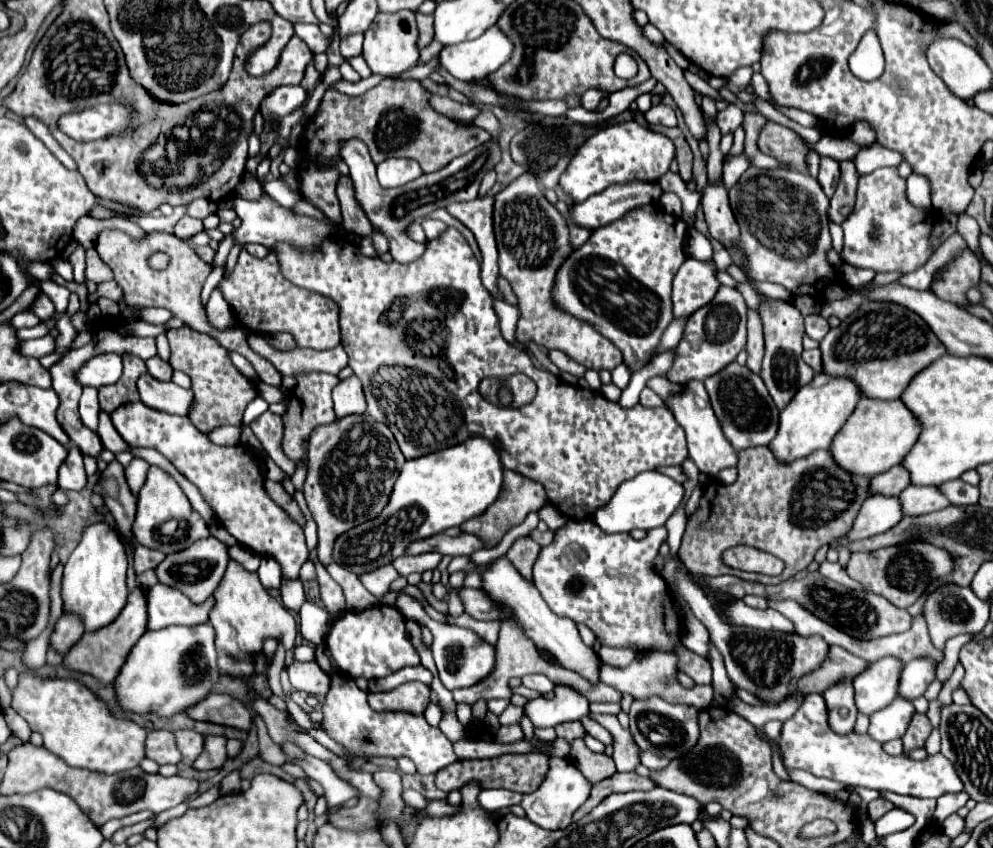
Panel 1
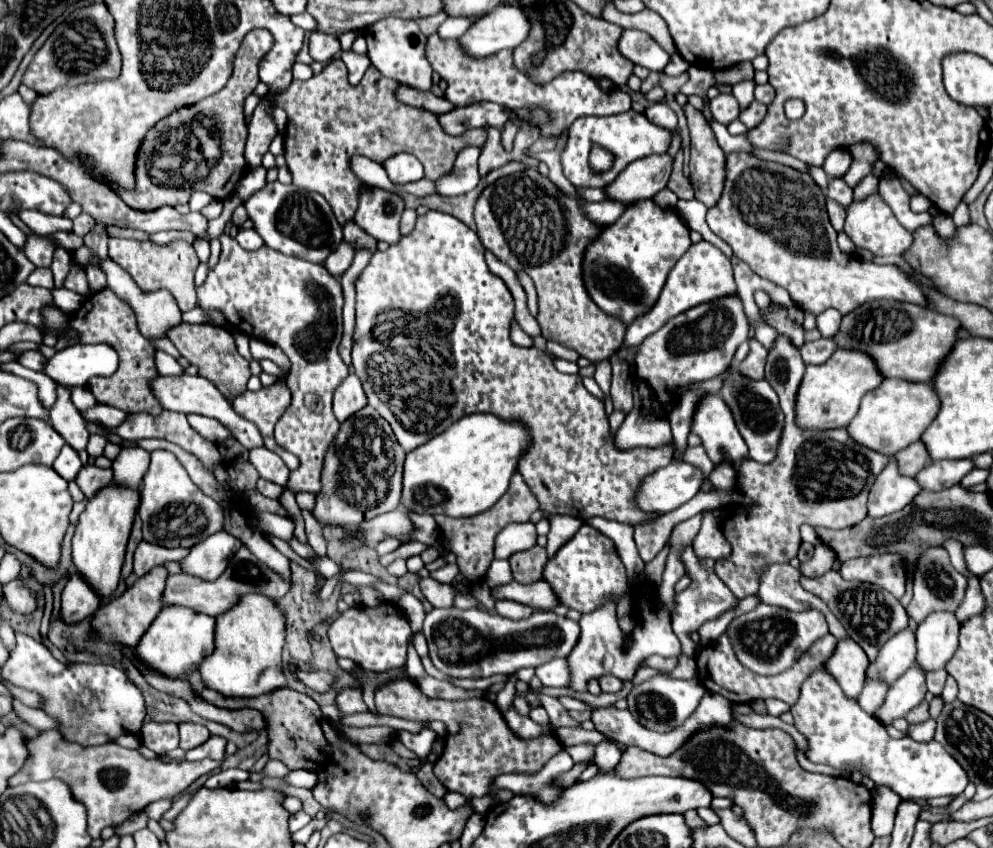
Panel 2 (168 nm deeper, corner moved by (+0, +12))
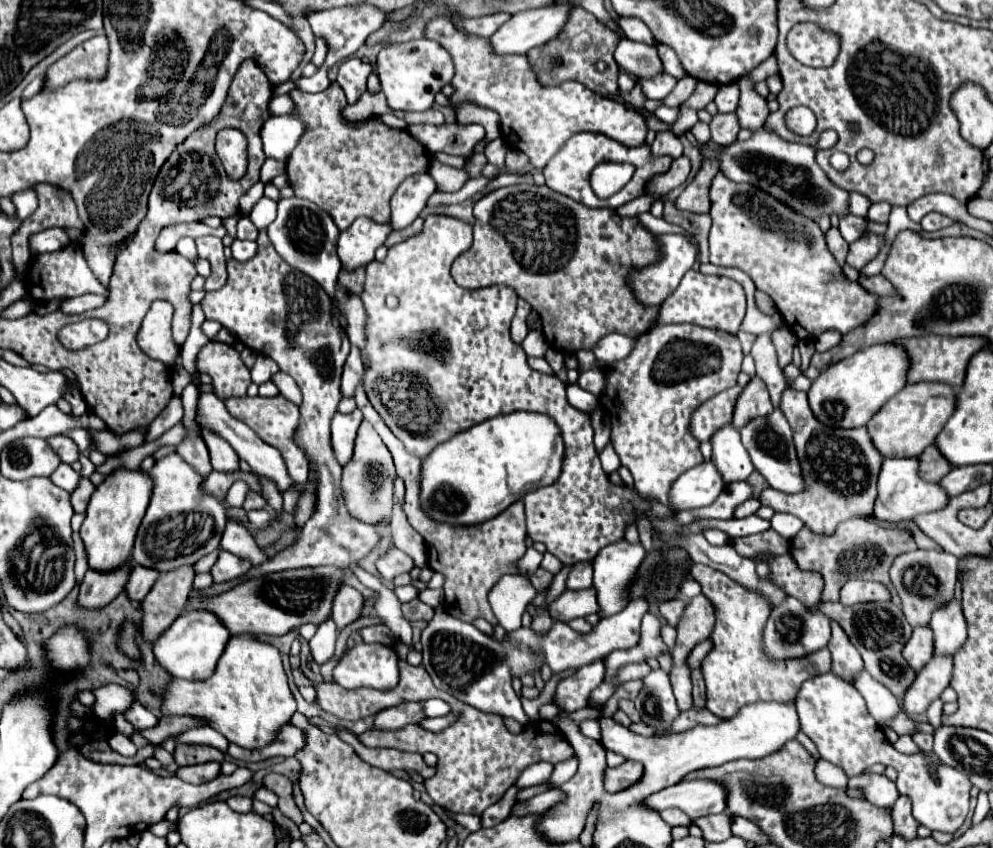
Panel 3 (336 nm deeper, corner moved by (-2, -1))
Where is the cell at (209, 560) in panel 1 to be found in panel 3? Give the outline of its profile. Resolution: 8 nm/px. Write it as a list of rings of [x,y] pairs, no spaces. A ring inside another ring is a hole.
[[[222,551],[214,569],[210,571],[214,577],[214,583],[222,583],[222,581],[232,581],[236,577],[240,577],[242,573],[246,573],[252,567],[252,563],[248,559],[242,559],[234,553]]]

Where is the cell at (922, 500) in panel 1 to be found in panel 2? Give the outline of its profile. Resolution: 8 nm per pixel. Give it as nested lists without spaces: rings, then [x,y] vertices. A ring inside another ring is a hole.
[[[966,458],[966,460],[942,460],[942,462],[928,464],[914,478],[922,490],[942,492],[942,490],[958,484],[972,468],[974,468],[974,464],[970,458]]]

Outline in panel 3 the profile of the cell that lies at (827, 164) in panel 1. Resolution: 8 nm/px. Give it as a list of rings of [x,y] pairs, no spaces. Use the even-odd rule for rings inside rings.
[[[856,215],[842,217],[842,221],[840,221],[840,233],[842,233],[842,237],[844,237],[848,243],[858,241],[862,235],[868,233],[866,219],[864,219],[864,217],[856,217]]]

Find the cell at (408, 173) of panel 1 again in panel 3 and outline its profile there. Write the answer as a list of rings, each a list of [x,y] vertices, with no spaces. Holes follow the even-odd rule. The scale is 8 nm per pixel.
[[[428,173],[408,177],[392,197],[390,225],[394,231],[408,227],[426,207],[428,197],[436,191],[436,183]]]

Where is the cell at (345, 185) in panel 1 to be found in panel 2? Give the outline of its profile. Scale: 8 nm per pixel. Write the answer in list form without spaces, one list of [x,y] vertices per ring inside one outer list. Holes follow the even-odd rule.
[[[350,220],[348,224],[344,224],[344,240],[348,240],[350,244],[354,244],[356,248],[364,246],[364,248],[370,248],[372,252],[376,250],[376,240],[372,240],[372,236],[366,234],[354,220]]]

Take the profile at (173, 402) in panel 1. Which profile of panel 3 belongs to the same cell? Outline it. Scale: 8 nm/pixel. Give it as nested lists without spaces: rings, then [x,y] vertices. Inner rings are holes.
[[[202,393],[202,395],[200,395],[200,399],[198,399],[198,425],[206,425],[206,427],[212,429],[214,433],[222,435],[222,437],[236,449],[238,457],[244,459],[244,461],[252,467],[252,473],[256,473],[256,475],[262,477],[262,479],[272,481],[272,483],[276,485],[276,489],[278,489],[280,495],[284,495],[288,489],[292,489],[292,487],[296,485],[296,483],[292,481],[292,477],[288,475],[286,463],[284,463],[282,455],[278,453],[278,449],[266,445],[264,441],[258,441],[256,433],[250,431],[250,427],[246,427],[246,425],[242,425],[242,421],[230,417],[230,415],[226,413],[226,407],[222,405],[222,401],[220,401],[214,393]]]

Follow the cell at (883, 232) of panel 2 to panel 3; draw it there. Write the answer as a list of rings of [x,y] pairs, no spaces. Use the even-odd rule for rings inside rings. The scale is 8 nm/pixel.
[[[866,233],[866,237],[862,237],[862,241],[856,241],[854,245],[850,245],[846,263],[848,263],[850,267],[854,267],[856,271],[862,271],[862,267],[864,267],[866,263],[870,263],[870,261],[878,255],[880,245],[882,245],[882,237],[880,237],[880,235],[876,235],[876,233]]]

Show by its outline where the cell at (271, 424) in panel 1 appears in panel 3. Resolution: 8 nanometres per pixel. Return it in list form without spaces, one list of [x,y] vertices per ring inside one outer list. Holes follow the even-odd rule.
[[[276,395],[276,397],[228,397],[224,399],[224,405],[228,409],[228,413],[236,419],[240,419],[242,423],[246,423],[264,443],[276,447],[284,461],[286,461],[286,467],[288,467],[288,473],[290,477],[296,481],[296,483],[306,483],[308,479],[308,459],[306,459],[306,453],[304,449],[294,441],[294,435],[296,435],[296,429],[298,429],[298,419],[300,419],[300,411],[298,407],[292,403],[292,401],[286,401],[286,397],[282,395]]]

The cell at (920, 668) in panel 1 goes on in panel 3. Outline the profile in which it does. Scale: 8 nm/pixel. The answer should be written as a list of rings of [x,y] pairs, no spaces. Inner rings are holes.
[[[952,599],[932,613],[930,629],[934,631],[936,655],[954,655],[966,641],[966,619],[962,615],[962,605]]]

